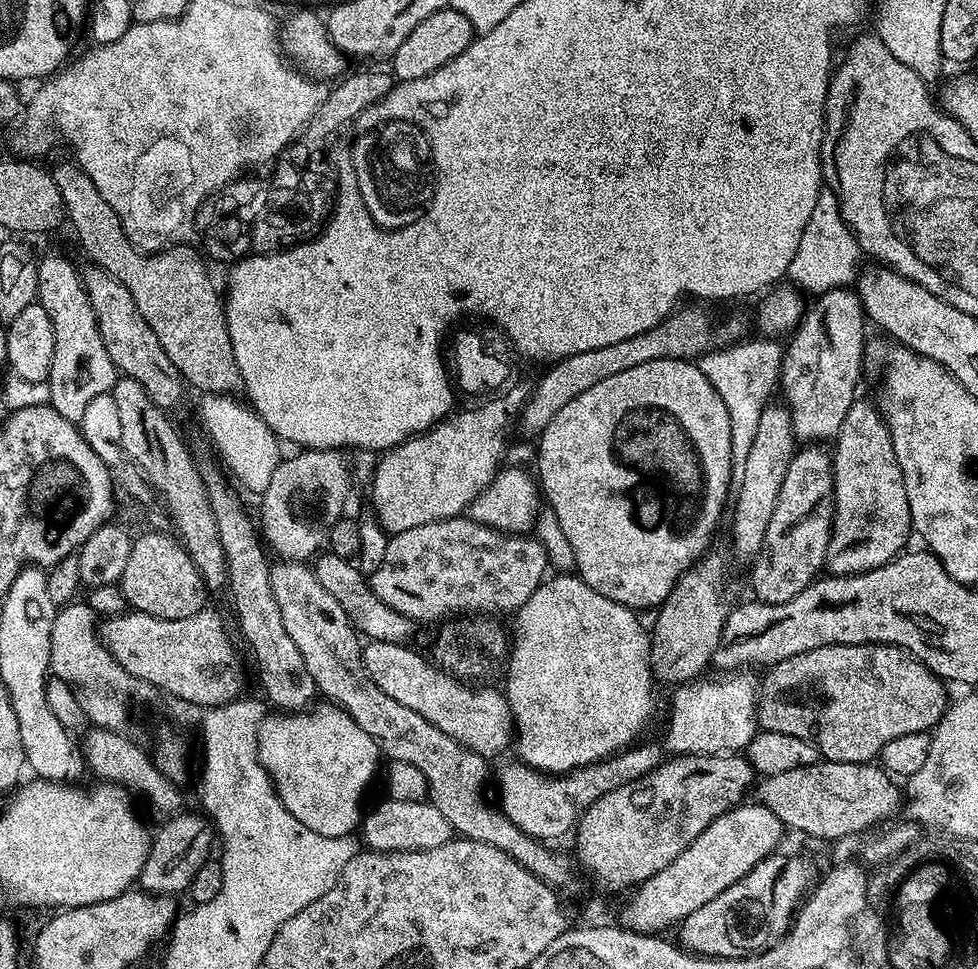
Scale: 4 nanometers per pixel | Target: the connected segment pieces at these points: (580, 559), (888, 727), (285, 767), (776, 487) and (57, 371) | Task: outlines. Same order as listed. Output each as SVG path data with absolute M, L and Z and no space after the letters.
M691 359L642 362L642 366L630 366L630 370L622 370L622 374L614 374L603 382L590 386L590 390L578 394L578 398L566 402L566 406L562 406L562 410L554 414L552 421L538 437L538 455L534 461L534 468L538 473L538 484L542 489L543 499L547 507L557 515L558 523L562 526L570 546L573 547L576 559L575 571L580 579L585 580L594 590L598 590L598 594L622 606L633 610L641 610L640 608L656 610L672 593L674 586L684 577L685 572L709 551L708 543L711 542L712 535L720 524L720 515L723 512L725 515L726 505L730 500L730 489L733 487L730 416L727 413L726 403Z
M831 644L822 646L818 650L810 650L801 656L786 658L782 662L771 665L768 672L758 684L758 699L756 702L756 719L759 727L765 732L777 732L778 734L791 734L793 738L802 738L806 742L814 744L819 750L821 757L834 762L854 762L855 764L866 764L875 761L879 757L882 746L893 738L902 738L902 734L918 734L928 732L936 727L936 724L944 716L944 709L949 707L950 699L944 693L945 681L917 660L911 652L896 648L893 644Z
M320 703L303 712L266 715L257 730L256 749L286 810L319 836L344 837L361 823L362 800L382 753L358 722L335 704Z
M769 402L762 410L754 442L751 442L750 454L747 455L743 481L740 487L735 489L734 503L730 508L732 548L742 559L748 560L747 562L755 561L762 550L766 529L770 526L770 517L774 514L774 506L778 506L778 494L782 491L786 470L790 470L790 462L797 451L798 441L794 434L790 410L783 403Z
M48 256L39 261L38 290L36 299L42 305L54 326L53 364L50 366L46 381L50 390L50 407L58 410L62 418L79 422L86 406L98 395L111 393L116 385L118 373L110 354L106 352L106 342L102 342L102 334L98 330L98 318L94 314L94 306L88 297L81 269L68 256Z

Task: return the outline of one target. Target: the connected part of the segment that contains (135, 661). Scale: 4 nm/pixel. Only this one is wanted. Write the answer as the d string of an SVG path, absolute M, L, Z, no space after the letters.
M125 610L118 616L107 617L99 625L98 633L119 666L152 683L161 693L168 692L169 697L186 699L201 709L211 710L232 702L245 691L240 652L232 645L223 618L211 610L173 620Z

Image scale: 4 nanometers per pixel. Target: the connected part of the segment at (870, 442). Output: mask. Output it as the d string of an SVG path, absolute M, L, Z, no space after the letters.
M857 398L850 406L850 410L846 410L846 418L842 421L842 430L838 430L834 441L836 452L831 453L832 458L832 477L834 478L834 502L836 509L834 510L834 518L832 519L832 537L828 543L826 550L826 558L824 559L824 568L833 576L857 576L863 572L873 572L875 568L880 568L884 564L888 564L895 556L899 556L905 551L908 535L913 535L912 515L910 514L910 502L906 498L906 482L902 478L902 470L898 466L898 458L894 454L894 442L890 438L890 430L888 424L884 420L883 411L879 407L876 408L870 401L864 398Z

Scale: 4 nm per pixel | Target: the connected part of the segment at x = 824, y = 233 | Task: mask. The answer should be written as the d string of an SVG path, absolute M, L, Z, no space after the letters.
M821 190L818 202L820 208L814 208L810 221L806 222L801 241L798 242L798 251L790 262L787 275L793 285L805 293L812 292L814 296L849 285L857 277L858 268L855 266L862 258L857 238L842 219L837 194L832 198L832 208L828 208L828 200L824 200Z

